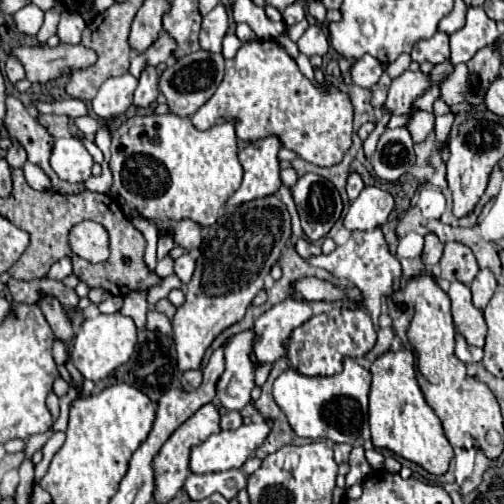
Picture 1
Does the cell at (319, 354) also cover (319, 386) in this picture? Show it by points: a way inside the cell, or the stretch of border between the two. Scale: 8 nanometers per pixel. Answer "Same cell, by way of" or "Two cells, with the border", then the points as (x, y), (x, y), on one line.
Two cells, with the border (290, 366), (300, 370), (301, 373), (309, 377), (317, 375), (329, 376), (330, 374), (342, 371), (342, 362), (345, 357), (356, 358)

